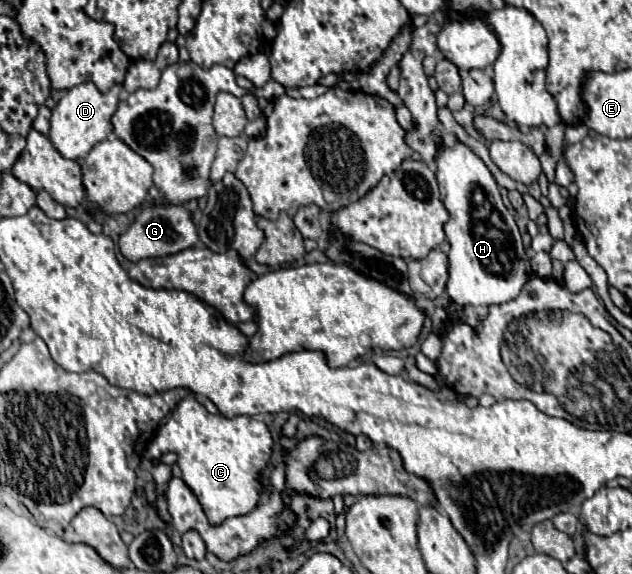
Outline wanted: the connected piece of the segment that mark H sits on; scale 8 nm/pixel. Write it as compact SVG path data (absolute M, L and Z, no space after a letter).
M463 143L439 147L437 181L441 201L449 211L445 235L451 243L447 293L453 303L465 307L489 307L515 299L533 277L517 223L501 201L499 187L485 163Z

